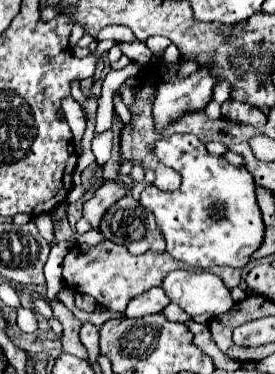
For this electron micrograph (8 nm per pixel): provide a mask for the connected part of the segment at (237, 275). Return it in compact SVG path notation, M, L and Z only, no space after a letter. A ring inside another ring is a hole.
M214 266L210 268L210 272L218 274L222 278L222 282L228 286L228 288L234 288L240 284L240 278L242 278L242 272L236 270L236 268L222 268L222 266Z

